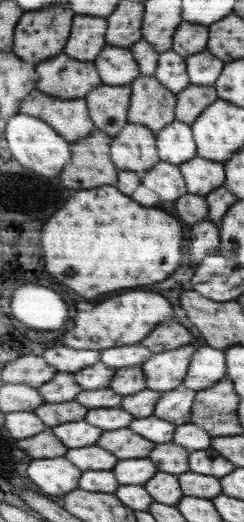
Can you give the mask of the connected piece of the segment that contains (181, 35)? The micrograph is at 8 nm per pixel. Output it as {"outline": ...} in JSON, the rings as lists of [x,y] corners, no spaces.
{"outline":[[[184,20],[173,34],[171,48],[183,57],[193,56],[206,50],[208,43],[208,26],[193,24]]]}

